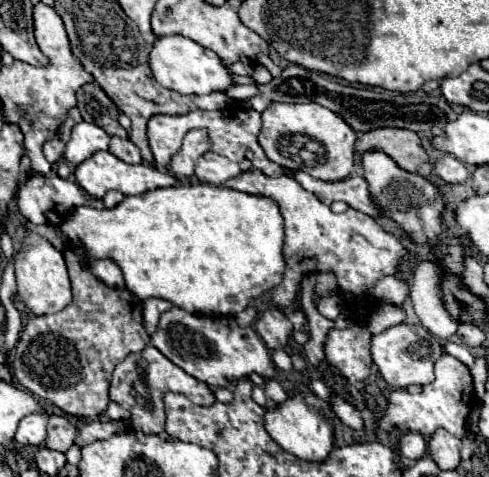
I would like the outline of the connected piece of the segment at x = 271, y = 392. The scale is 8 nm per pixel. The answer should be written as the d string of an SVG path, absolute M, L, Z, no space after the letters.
M267 379L265 383L265 397L267 397L267 407L275 407L277 403L287 399L287 393L275 379Z

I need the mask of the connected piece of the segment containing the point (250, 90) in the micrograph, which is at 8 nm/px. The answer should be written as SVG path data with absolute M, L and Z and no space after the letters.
M235 84L235 87L239 87L239 89L235 89L235 91L237 91L237 97L230 97L230 98L234 98L241 102L247 102L250 98L259 93L257 87L253 84L245 84L245 85Z

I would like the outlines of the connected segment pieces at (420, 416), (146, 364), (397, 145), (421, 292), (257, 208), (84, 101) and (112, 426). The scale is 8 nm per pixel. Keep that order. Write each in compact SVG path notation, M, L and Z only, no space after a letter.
M443 353L435 363L435 381L423 386L421 393L412 394L406 389L397 389L389 395L389 405L385 409L383 419L379 421L379 427L385 431L389 431L391 427L417 431L423 437L431 437L433 431L443 427L461 439L465 433L465 421L469 417L471 405L473 405L473 381L469 367L463 365L457 357Z
M147 345L139 353L129 353L113 371L111 379L111 399L117 401L123 409L131 413L129 423L133 429L139 429L143 433L161 433L163 423L165 423L165 413L163 413L163 395L167 391L173 393L183 393L187 395L195 405L211 405L215 401L211 389L203 383L197 381L195 377L187 375L181 367L171 363L161 351L157 351L153 345Z
M379 127L377 131L367 131L357 139L355 153L365 153L369 149L381 149L397 161L407 171L431 175L433 165L421 143L421 137L415 131L405 131L397 127Z
M423 261L415 271L411 299L423 327L427 327L433 335L441 339L449 339L457 331L459 323L453 321L447 309L443 307L439 293L439 279L441 271L437 269L437 265L431 261Z
M187 183L153 189L139 197L125 197L113 209L75 207L59 227L63 239L83 243L91 261L111 257L125 275L125 287L139 299L161 297L193 315L233 317L253 299L281 285L285 275L283 217L267 195L249 195L237 189Z
M87 83L77 91L77 107L81 111L83 121L103 127L109 135L117 135L123 139L127 137L127 131L117 121L119 111L115 103L97 83Z
M89 421L85 425L81 425L79 429L79 435L77 435L77 445L79 447L85 447L97 439L107 439L109 435L117 433L117 431L123 431L127 427L127 423L123 421L115 421L115 423L101 423L101 421Z

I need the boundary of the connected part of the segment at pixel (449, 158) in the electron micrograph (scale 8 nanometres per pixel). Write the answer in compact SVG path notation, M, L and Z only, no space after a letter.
M443 155L435 161L435 173L447 181L447 183L463 183L469 177L469 171L465 167L465 163L461 163L457 157L453 155Z

